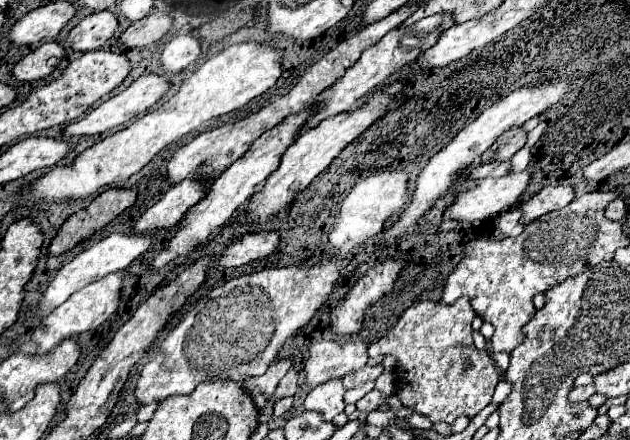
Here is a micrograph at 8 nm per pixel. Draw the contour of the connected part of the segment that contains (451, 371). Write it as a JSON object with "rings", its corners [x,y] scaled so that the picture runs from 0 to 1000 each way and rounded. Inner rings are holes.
{"rings":[[[732,675],[716,693],[706,693],[703,684],[662,684],[640,720],[633,720],[630,743],[617,748],[586,789],[589,811],[630,811],[630,898],[637,916],[656,925],[668,943],[678,943],[687,961],[719,961],[729,943],[741,943],[744,952],[754,948],[770,920],[776,920],[786,875],[792,870],[792,848],[779,807],[754,793],[751,784],[748,734],[754,711],[744,680]]]}

